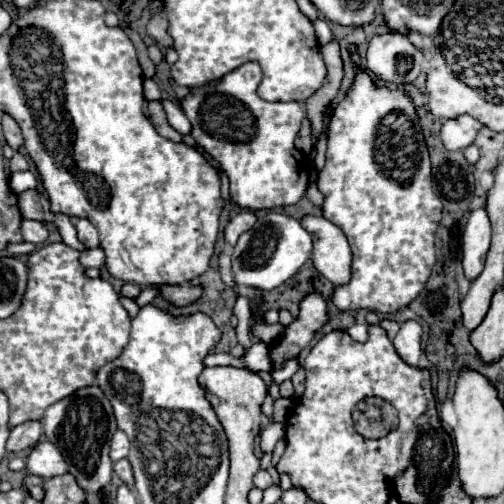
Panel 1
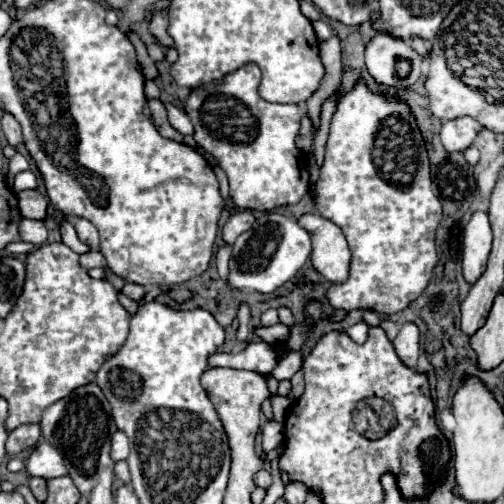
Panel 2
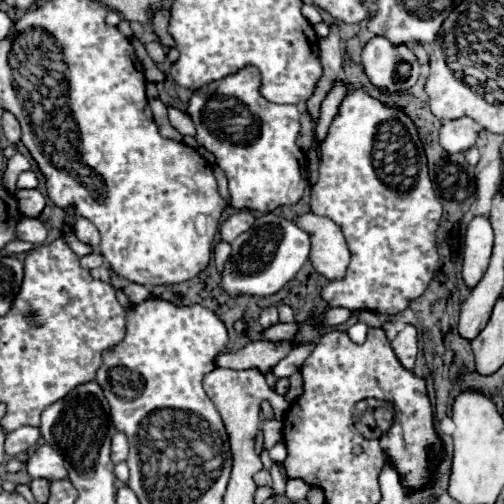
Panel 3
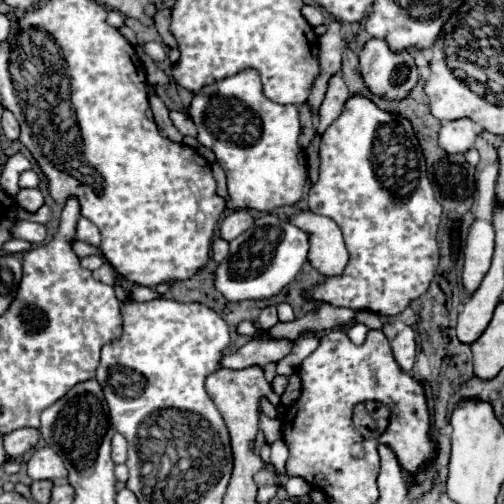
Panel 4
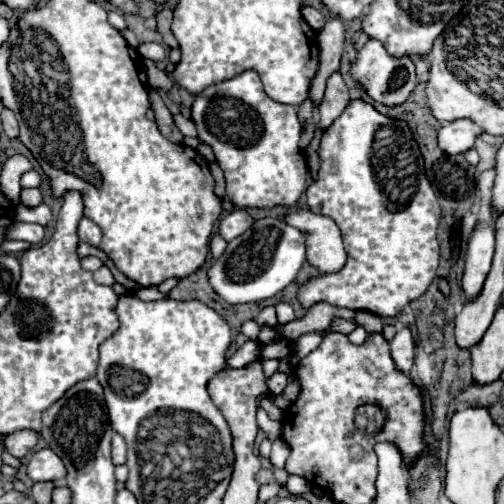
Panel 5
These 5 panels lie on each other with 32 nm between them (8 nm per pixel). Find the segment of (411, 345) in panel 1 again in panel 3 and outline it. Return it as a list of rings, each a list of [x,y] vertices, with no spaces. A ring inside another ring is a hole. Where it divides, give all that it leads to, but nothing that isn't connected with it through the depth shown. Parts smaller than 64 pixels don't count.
[[[406,324],[392,342],[392,348],[400,360],[416,360],[418,356],[418,332],[412,324]]]

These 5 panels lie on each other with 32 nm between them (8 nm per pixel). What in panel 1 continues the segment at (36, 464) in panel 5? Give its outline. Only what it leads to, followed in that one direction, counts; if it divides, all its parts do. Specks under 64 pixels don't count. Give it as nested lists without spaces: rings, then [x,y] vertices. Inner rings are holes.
[[[42,440],[28,454],[26,470],[30,474],[40,476],[40,478],[52,478],[52,476],[58,476],[58,474],[66,474],[68,472],[68,464],[62,458],[60,450],[52,442]]]

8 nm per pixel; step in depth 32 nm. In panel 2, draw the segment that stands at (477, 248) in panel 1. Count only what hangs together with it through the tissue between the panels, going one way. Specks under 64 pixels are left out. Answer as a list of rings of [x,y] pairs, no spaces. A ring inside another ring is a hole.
[[[474,212],[464,230],[462,268],[464,268],[464,278],[468,284],[474,284],[482,276],[484,264],[488,260],[490,244],[492,244],[492,228],[488,222],[488,214]]]

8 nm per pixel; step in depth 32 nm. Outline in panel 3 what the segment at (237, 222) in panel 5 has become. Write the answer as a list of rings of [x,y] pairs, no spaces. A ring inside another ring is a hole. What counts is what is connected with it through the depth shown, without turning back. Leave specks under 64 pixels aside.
[[[240,210],[236,214],[232,214],[220,228],[220,236],[224,242],[232,244],[236,240],[236,236],[240,236],[242,232],[246,232],[248,228],[252,228],[254,224],[254,216],[250,214],[250,210]]]

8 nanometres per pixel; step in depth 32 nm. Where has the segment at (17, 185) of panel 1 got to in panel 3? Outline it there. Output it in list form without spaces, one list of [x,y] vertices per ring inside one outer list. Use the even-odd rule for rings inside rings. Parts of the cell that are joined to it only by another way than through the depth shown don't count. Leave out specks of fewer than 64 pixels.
[[[26,170],[18,176],[18,182],[16,182],[16,188],[18,190],[24,190],[24,188],[36,188],[38,186],[38,178],[32,170]]]

